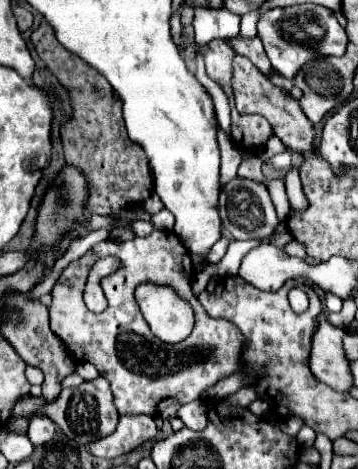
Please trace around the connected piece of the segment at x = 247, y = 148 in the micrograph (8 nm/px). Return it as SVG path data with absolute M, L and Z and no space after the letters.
M231 106L231 140L237 150L257 154L271 138L271 124L257 114L242 115Z

